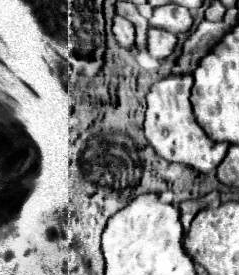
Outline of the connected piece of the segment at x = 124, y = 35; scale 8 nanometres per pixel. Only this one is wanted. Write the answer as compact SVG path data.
M114 16L112 30L114 30L114 36L120 46L124 46L124 48L134 46L134 24L130 20L126 20L124 16Z

